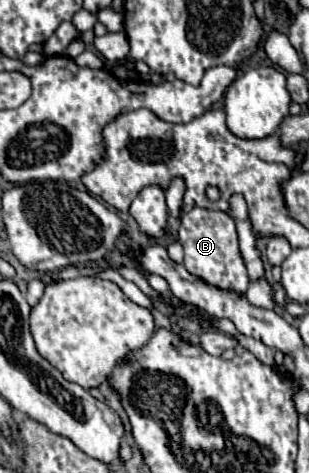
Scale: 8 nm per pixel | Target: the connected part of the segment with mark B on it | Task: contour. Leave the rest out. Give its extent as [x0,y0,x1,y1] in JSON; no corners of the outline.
[180,207,248,293]

